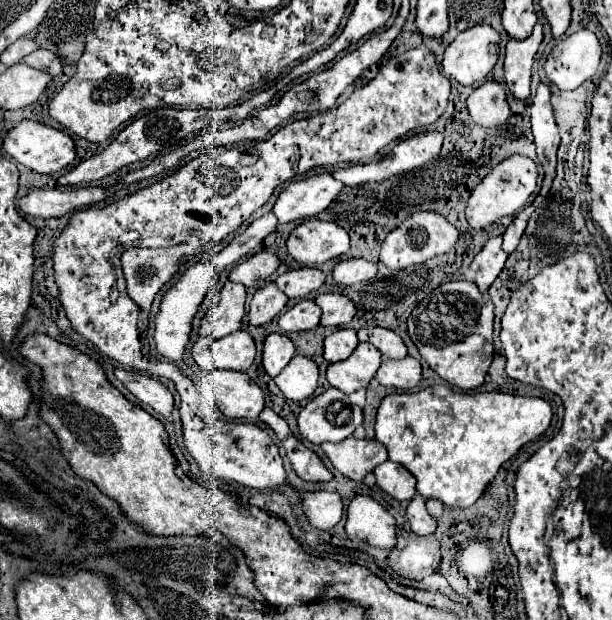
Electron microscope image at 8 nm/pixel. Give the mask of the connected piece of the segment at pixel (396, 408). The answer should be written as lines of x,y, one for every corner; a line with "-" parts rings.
432,385
416,393
386,395
376,413
376,441
388,449
388,459
406,467
416,477
422,497
440,499
448,507
470,507
482,497
486,485
496,477
500,465
516,451
542,435
552,419
552,409
538,397
516,397
506,393
464,393
448,385

